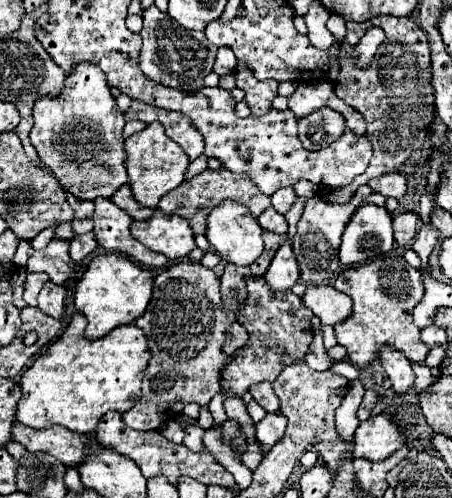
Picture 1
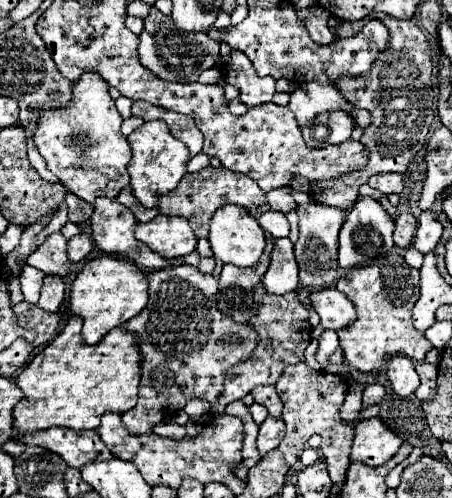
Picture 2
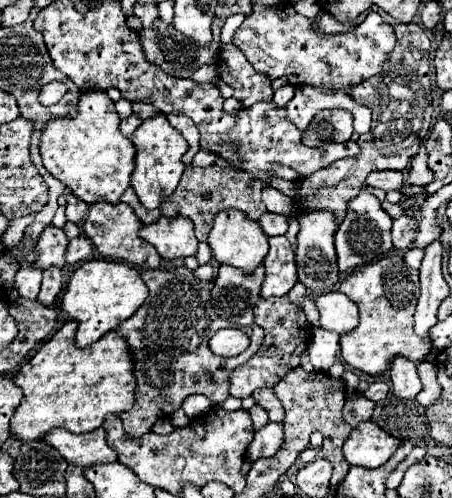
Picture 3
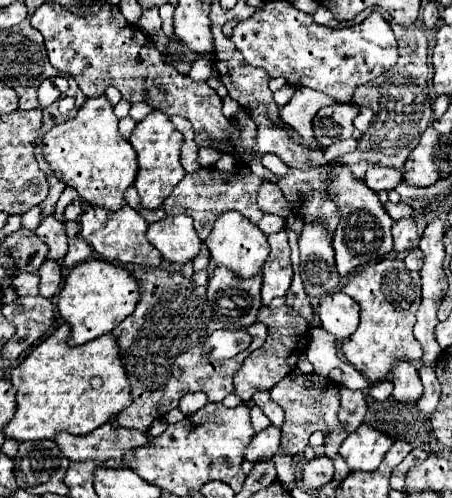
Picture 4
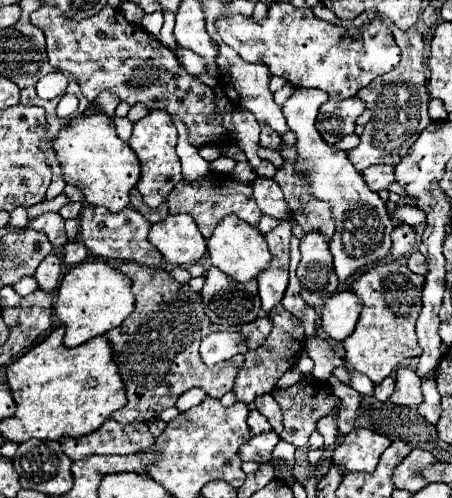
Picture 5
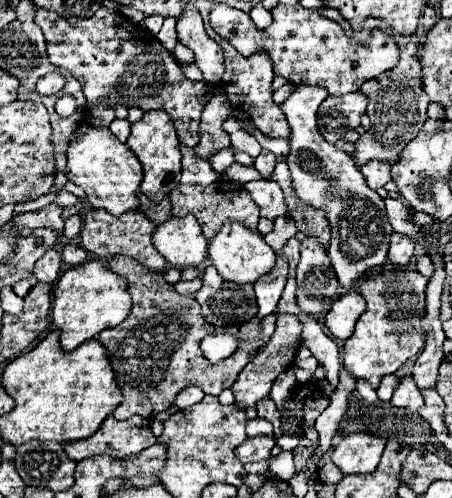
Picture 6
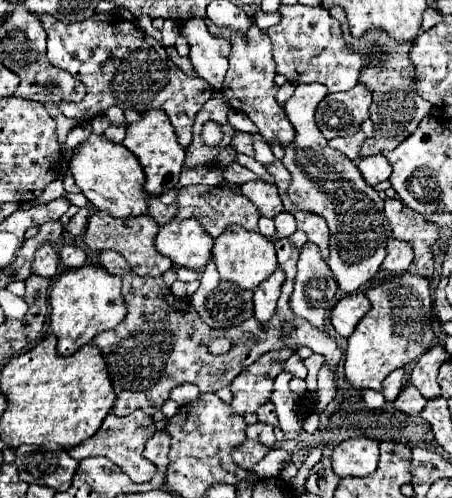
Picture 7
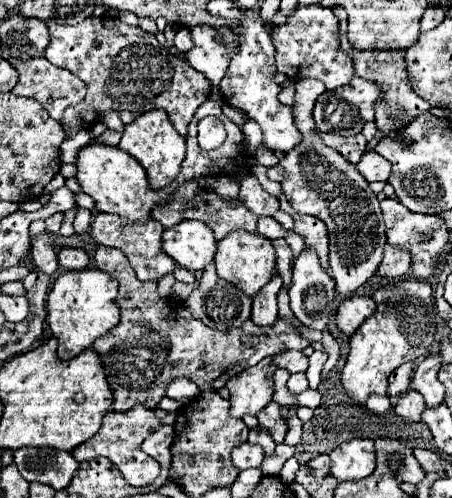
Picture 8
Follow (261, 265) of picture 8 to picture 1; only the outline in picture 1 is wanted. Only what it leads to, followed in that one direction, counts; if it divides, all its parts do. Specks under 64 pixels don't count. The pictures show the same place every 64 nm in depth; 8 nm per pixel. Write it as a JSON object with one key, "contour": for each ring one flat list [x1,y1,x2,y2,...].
{"contour":[[222,202,218,204,210,216,208,216,208,232,206,232,206,238,214,250,214,254,218,254,224,262,232,262,236,266,248,266,252,264,262,248,264,248,264,242,262,242,262,228,258,224,258,220,248,212,246,206,238,204,238,202]]}

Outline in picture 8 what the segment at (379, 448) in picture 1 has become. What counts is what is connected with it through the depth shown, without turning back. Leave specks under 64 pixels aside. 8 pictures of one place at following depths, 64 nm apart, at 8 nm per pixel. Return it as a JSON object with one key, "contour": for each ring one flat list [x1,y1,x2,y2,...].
{"contour":[[354,438,330,452,330,472,338,482,360,480,374,472,374,442,368,438]]}

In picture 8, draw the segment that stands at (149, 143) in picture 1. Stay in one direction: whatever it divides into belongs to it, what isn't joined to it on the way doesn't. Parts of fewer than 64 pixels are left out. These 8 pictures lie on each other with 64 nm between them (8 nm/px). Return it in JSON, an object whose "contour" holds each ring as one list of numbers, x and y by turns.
{"contour":[[164,110,144,112,132,124,126,124,118,146,130,156,134,156,146,168,150,186,154,190,164,188,176,178,176,172,180,172,180,164,186,156,186,138,176,132,176,128,170,124,168,114]]}

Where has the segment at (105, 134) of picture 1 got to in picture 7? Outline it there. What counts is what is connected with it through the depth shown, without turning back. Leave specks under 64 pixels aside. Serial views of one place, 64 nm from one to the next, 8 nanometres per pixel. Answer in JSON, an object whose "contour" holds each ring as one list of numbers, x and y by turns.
{"contour":[[92,134,84,144,74,150,68,164,76,184,94,208,104,210,116,218,130,218,148,212,146,204,150,200,150,194,144,190,144,170,136,156,128,152,122,144,114,144,106,136]]}

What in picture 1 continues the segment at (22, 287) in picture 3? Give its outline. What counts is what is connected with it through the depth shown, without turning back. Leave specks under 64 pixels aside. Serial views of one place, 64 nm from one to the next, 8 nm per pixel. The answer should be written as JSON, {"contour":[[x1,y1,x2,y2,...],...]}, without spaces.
{"contour":[[28,272,26,282,24,282,24,300,28,306,36,306,36,298,46,280,48,280,48,274,44,272]]}

